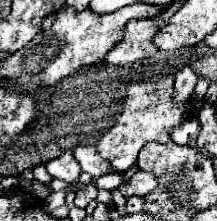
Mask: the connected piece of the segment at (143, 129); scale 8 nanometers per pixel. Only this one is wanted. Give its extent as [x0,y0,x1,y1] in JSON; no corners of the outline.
[96,75,194,173]

